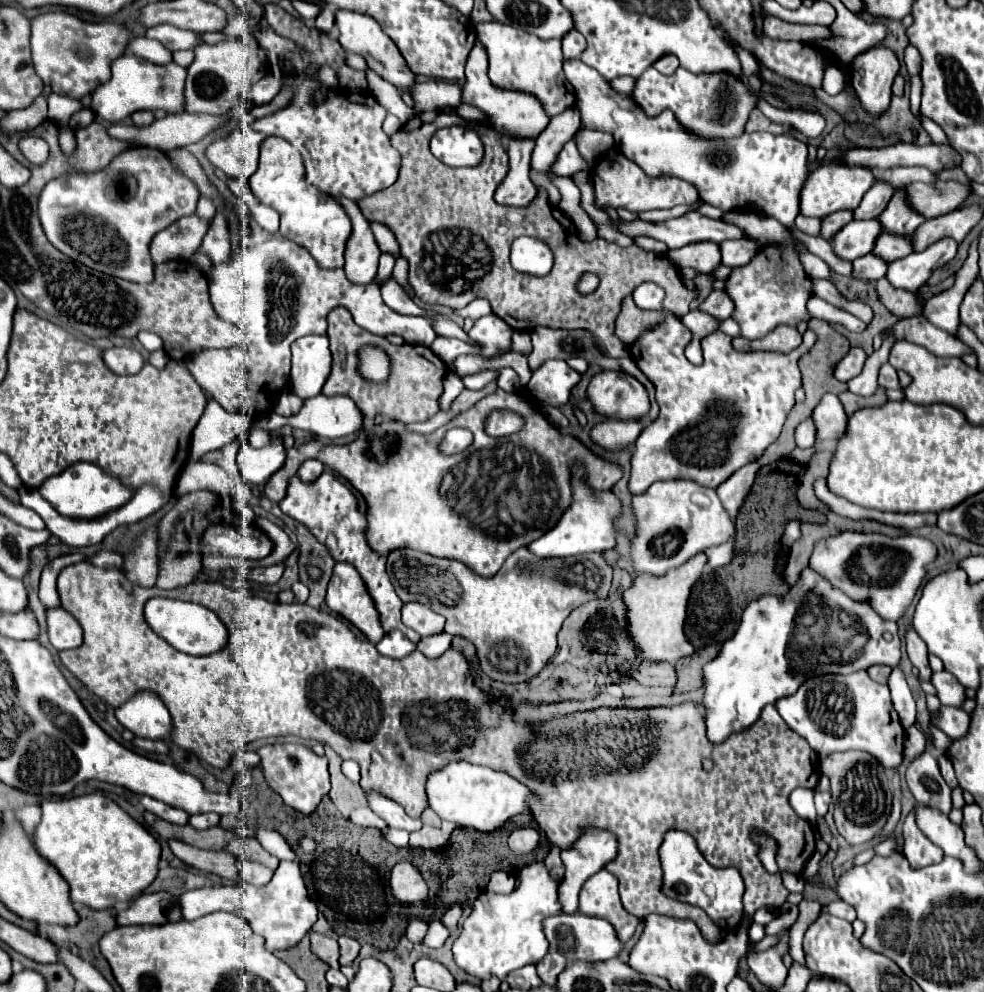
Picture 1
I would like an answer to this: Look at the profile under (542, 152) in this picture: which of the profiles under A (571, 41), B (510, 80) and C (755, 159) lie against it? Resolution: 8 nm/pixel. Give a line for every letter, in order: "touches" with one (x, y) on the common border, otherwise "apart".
A: apart
B: touches (562, 111)
C: touches (580, 114)

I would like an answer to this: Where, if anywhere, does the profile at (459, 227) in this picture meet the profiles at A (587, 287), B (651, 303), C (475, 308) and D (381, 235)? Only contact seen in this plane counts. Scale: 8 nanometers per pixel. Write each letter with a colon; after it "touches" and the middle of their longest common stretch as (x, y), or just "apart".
A: touches (596, 286)
B: touches (658, 285)
C: touches (475, 299)
D: touches (392, 233)

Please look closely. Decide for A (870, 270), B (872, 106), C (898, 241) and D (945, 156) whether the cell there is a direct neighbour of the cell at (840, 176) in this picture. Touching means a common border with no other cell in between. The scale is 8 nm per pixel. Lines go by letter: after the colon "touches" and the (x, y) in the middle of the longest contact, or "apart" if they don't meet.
A: apart
B: apart
C: apart
D: touches (855, 164)

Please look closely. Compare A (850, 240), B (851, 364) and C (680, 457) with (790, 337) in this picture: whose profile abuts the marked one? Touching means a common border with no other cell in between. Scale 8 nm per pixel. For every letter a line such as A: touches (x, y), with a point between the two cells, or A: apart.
A: apart
B: apart
C: touches (766, 350)

